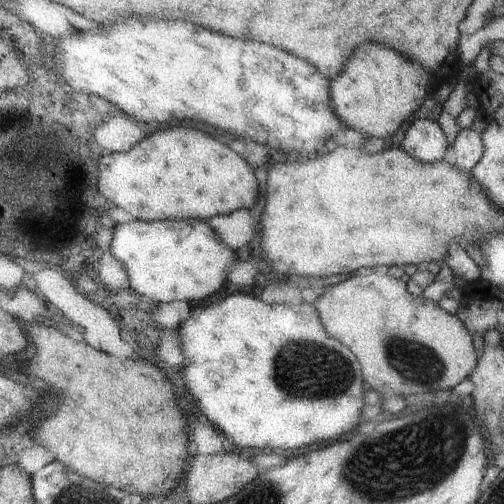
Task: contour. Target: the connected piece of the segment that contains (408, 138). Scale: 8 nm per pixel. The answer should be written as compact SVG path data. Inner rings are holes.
M415 119L406 128L400 148L419 162L431 164L442 160L447 146L447 136L439 123Z

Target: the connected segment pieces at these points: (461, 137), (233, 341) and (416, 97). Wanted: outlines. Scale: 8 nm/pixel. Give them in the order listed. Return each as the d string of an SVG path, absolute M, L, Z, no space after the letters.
M460 128L452 144L454 166L461 170L471 170L483 154L483 142L479 132L473 128Z
M223 292L209 301L192 304L189 318L185 322L181 322L177 334L179 334L178 347L181 349L181 354L189 360L189 364L185 364L181 368L181 376L183 376L185 388L195 398L201 414L209 422L213 422L223 434L227 434L233 440L235 449L238 451L257 453L272 452L272 449L275 448L281 448L281 450L285 448L287 450L301 448L301 446L308 446L315 440L333 440L339 434L347 434L347 432L354 430L353 426L357 426L361 421L360 415L361 409L365 405L363 401L365 392L363 392L361 386L363 378L359 361L344 344L341 344L340 341L335 340L335 338L325 332L325 328L319 322L319 316L317 316L317 310L313 308L313 304L265 304L260 299L247 294Z
M365 42L359 48L355 48L355 52L349 58L349 62L345 64L345 68L339 74L329 78L331 110L335 112L339 122L343 122L348 129L363 132L367 137L373 136L373 138L385 140L385 138L391 137L395 130L405 123L407 117L421 106L427 96L429 83L430 72L423 66L419 66L415 60L405 60L397 52L393 52L391 48L387 48L383 44Z

